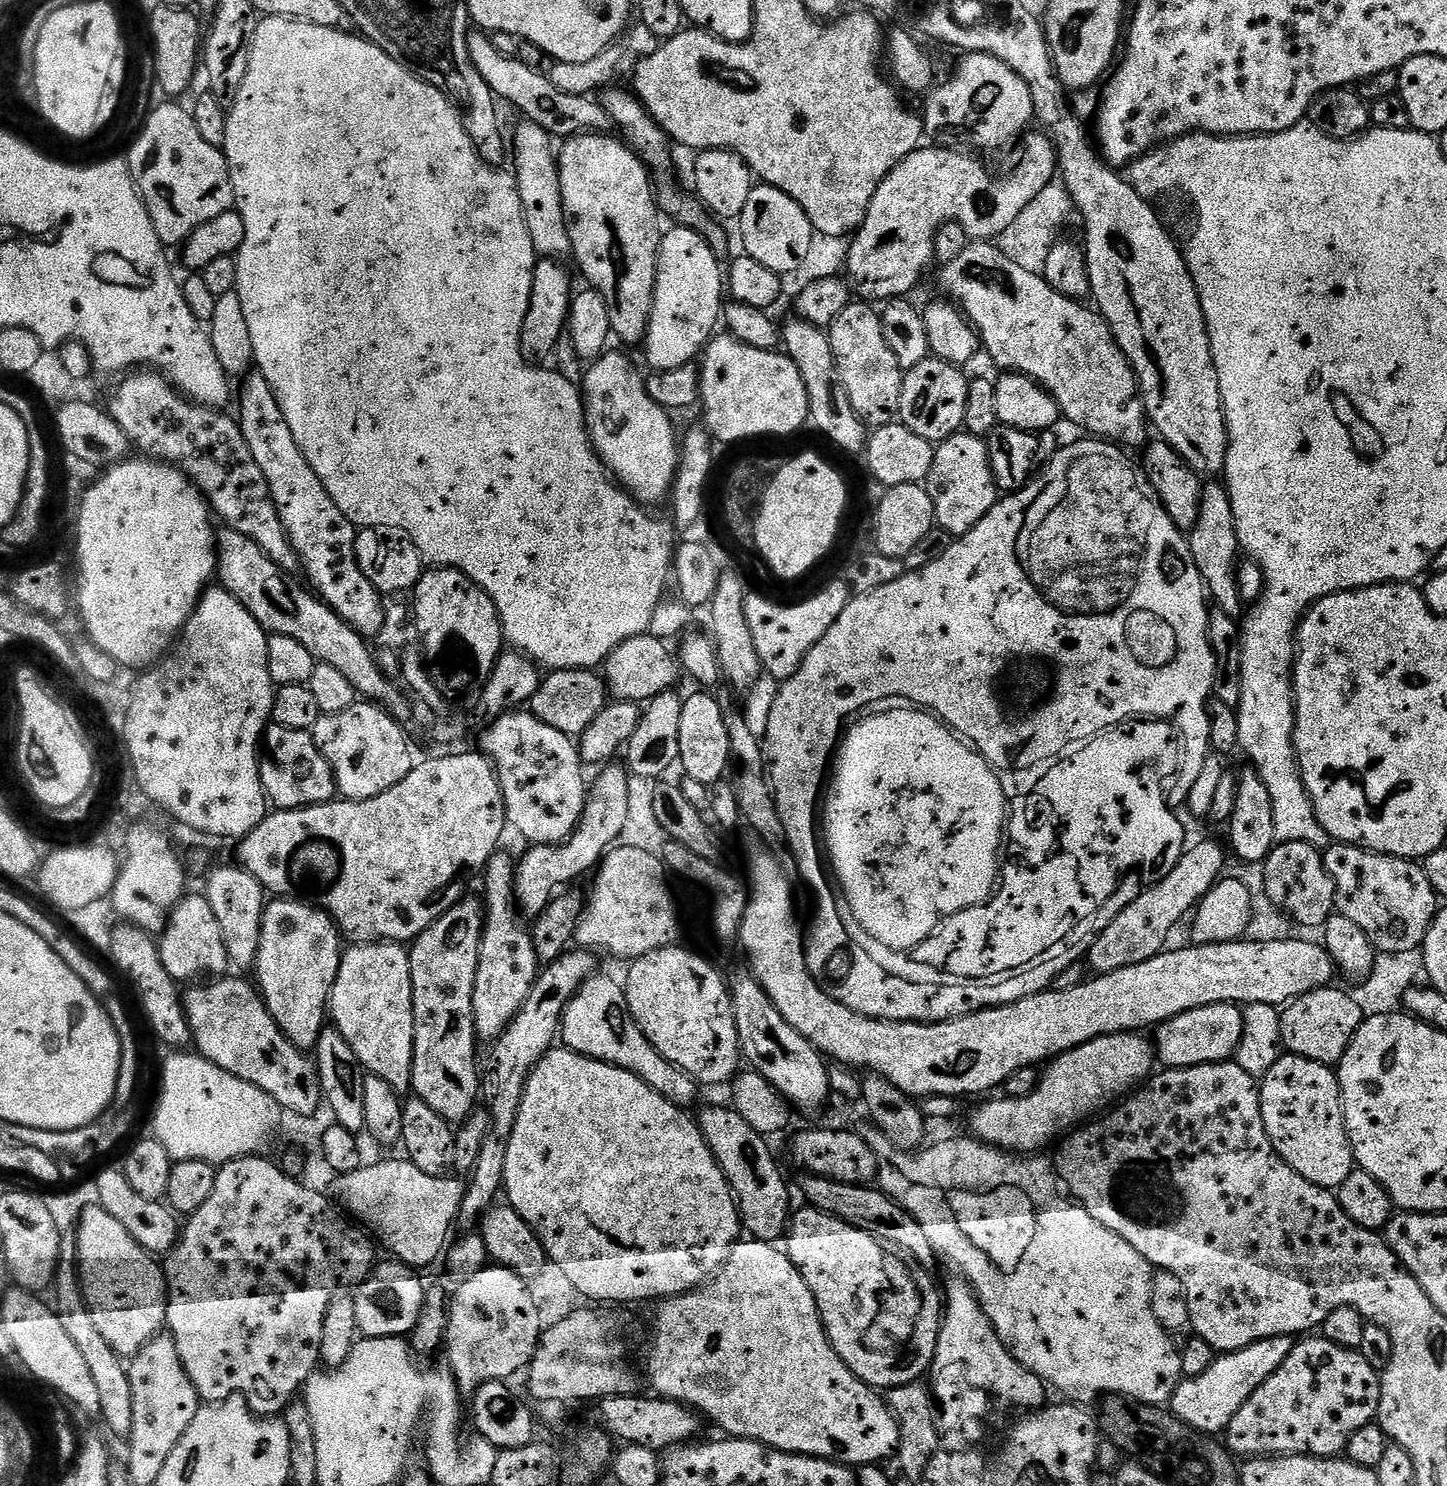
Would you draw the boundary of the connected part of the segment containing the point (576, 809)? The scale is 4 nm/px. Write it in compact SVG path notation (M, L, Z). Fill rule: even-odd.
M517 710L505 712L495 717L484 732L483 755L492 761L496 776L500 779L500 788L504 791L504 811L509 825L512 824L525 836L529 845L562 844L575 831L583 814L586 797L584 784L585 765L580 758L577 741L571 736L546 726L531 711Z

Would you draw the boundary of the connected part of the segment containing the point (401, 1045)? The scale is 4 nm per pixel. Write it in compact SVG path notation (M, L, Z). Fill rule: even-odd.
M400 942L358 944L341 955L338 978L330 997L330 1020L336 1023L341 1037L352 1047L355 1059L361 1060L373 1076L381 1076L397 1092L404 1094L412 1086L412 1055L416 1023L414 1022L414 990L412 989L412 957Z

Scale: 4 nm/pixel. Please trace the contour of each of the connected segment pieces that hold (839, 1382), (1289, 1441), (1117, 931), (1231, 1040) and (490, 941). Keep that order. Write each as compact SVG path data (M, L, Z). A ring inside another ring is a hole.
M751 1242L744 1248L744 1260L737 1259L736 1273L729 1278L728 1284L720 1284L717 1288L713 1286L704 1286L695 1292L687 1292L684 1296L673 1296L670 1300L659 1301L658 1307L660 1308L656 1312L656 1337L652 1340L652 1349L648 1352L648 1380L652 1383L652 1388L657 1397L663 1398L669 1402L675 1402L677 1404L683 1404L685 1408L691 1408L695 1410L705 1421L713 1420L718 1427L721 1428L721 1433L727 1434L732 1438L743 1438L745 1440L757 1440L760 1444L764 1444L767 1448L777 1448L780 1452L792 1452L796 1456L813 1456L819 1460L832 1460L835 1464L847 1464L849 1468L853 1470L859 1470L865 1468L868 1465L880 1466L883 1465L883 1460L893 1459L894 1453L900 1447L900 1421L895 1412L888 1407L885 1397L881 1395L875 1388L869 1388L867 1384L863 1384L858 1377L855 1376L846 1366L846 1362L842 1362L842 1358L834 1350L834 1346L828 1340L828 1331L824 1329L824 1320L820 1317L820 1310L816 1305L816 1299L814 1294L810 1290L810 1286L802 1278L802 1274L794 1266L794 1262L788 1257L787 1251L776 1249L777 1245L772 1242Z
M1320 1338L1305 1358L1285 1380L1273 1378L1247 1400L1232 1420L1232 1436L1226 1440L1229 1452L1240 1458L1267 1458L1277 1454L1285 1456L1322 1456L1336 1458L1347 1449L1350 1438L1362 1426L1373 1423L1380 1414L1381 1373L1355 1348L1343 1348Z
M1204 840L1201 844L1196 844L1185 851L1184 857L1178 866L1165 880L1156 880L1153 888L1145 890L1141 896L1136 896L1120 913L1112 916L1112 921L1103 932L1095 937L1093 946L1086 955L1086 963L1093 968L1093 973L1103 974L1106 972L1117 972L1126 966L1138 966L1150 958L1159 956L1161 952L1169 947L1168 939L1172 936L1172 931L1185 920L1186 917L1195 909L1196 905L1204 899L1209 891L1216 884L1220 883L1224 872L1224 848L1220 844L1215 844L1212 840Z
M1234 1004L1202 1006L1184 1012L1165 1024L1159 1025L1154 1036L1154 1048L1165 1069L1193 1068L1199 1064L1228 1062L1236 1055L1236 1047L1242 1038L1244 1013Z
M497 850L483 869L484 900L486 913L484 937L478 958L476 985L474 986L474 1014L476 1030L481 1041L496 1042L507 1031L509 1024L520 1015L521 1008L528 1003L528 995L538 979L536 944L532 932L518 911L514 895L517 861L511 860L504 850Z

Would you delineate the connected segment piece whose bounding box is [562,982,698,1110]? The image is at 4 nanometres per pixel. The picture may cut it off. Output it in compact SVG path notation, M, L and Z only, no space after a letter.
M589 982L573 996L562 1017L562 1040L573 1052L590 1056L607 1064L632 1072L642 1082L646 1082L658 1094L662 1094L671 1104L685 1110L691 1109L696 1100L698 1085L692 1075L674 1066L646 1038L646 1034L628 1009L623 987L616 984L596 984Z

